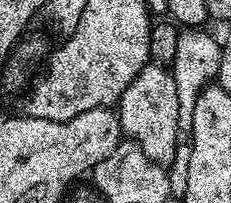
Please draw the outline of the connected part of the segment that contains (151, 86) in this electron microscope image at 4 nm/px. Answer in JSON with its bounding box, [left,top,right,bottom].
[117,65,181,164]

